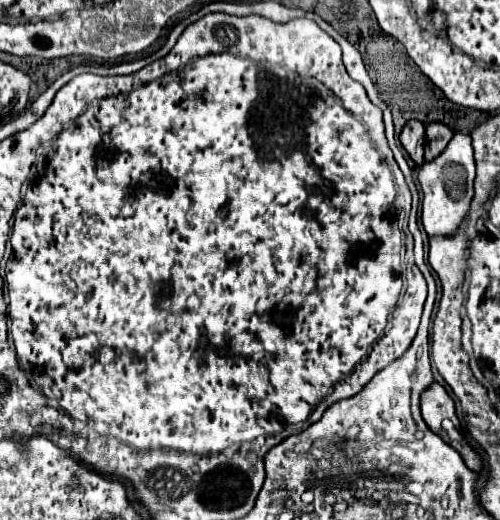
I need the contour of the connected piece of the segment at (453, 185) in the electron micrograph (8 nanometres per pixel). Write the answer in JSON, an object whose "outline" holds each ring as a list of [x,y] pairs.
{"outline":[[[454,134],[446,150],[434,158],[432,162],[426,162],[420,168],[418,174],[424,198],[422,198],[422,226],[428,236],[452,236],[460,224],[464,222],[464,216],[470,210],[470,202],[474,196],[474,156],[472,156],[472,140],[470,136]]]}

